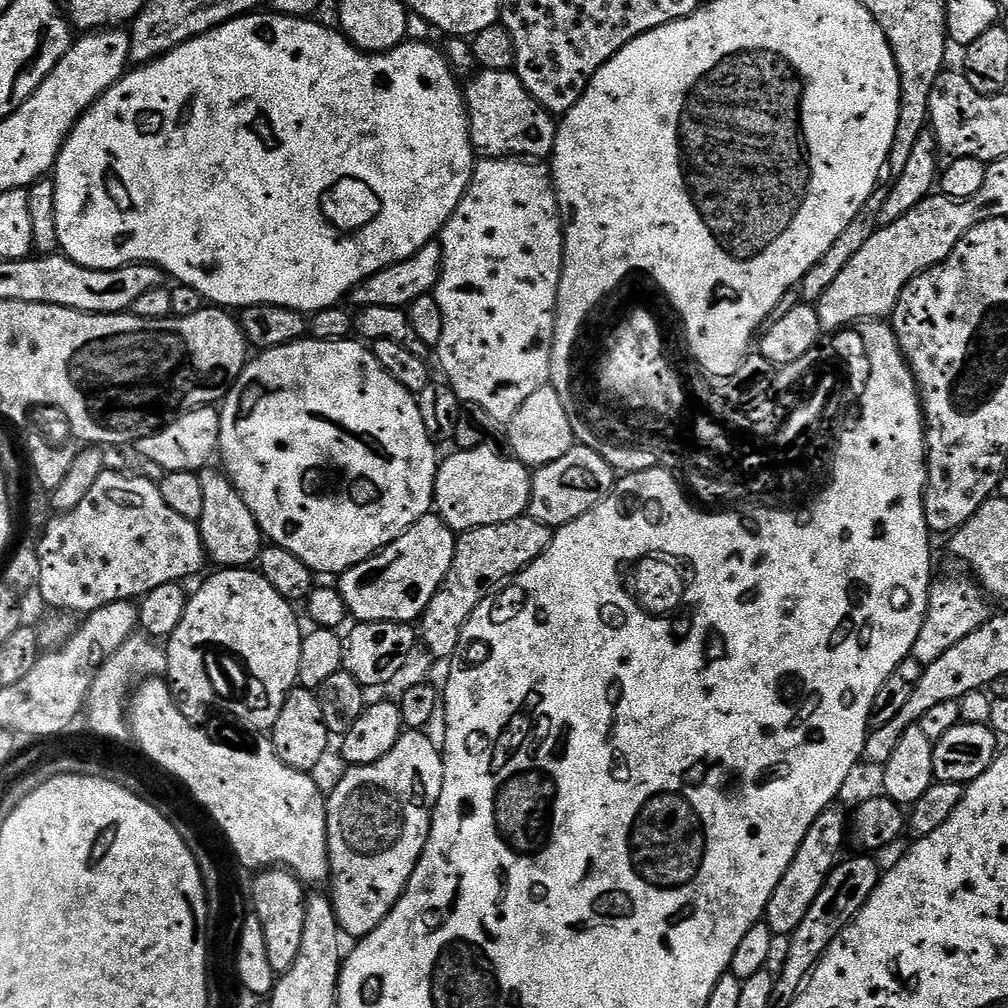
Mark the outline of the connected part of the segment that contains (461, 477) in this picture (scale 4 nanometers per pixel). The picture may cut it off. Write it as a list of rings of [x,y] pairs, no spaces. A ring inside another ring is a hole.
[[[489,448],[453,453],[439,461],[434,497],[435,511],[453,532],[459,534],[472,528],[498,526],[527,513],[532,497],[532,472],[522,461]]]

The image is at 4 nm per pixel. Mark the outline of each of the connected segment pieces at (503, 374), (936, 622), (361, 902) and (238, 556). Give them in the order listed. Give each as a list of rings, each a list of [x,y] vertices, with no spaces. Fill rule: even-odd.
[[[484,158],[472,169],[472,180],[468,190],[460,199],[454,214],[445,222],[438,233],[438,243],[444,255],[444,265],[440,268],[440,280],[436,283],[434,295],[438,306],[442,306],[442,338],[434,349],[434,360],[444,371],[443,379],[454,390],[454,394],[465,404],[477,404],[490,414],[490,418],[506,422],[514,418],[518,406],[534,394],[534,390],[548,384],[550,350],[556,317],[556,291],[564,265],[564,225],[560,223],[560,207],[556,204],[556,190],[552,187],[552,174],[549,165],[533,162],[528,158]]]
[[[952,576],[949,580],[937,579],[928,589],[928,614],[922,622],[922,630],[912,647],[911,659],[925,665],[942,658],[950,646],[962,642],[966,634],[974,634],[990,618],[988,612],[989,597],[985,595],[979,584],[971,579],[959,580]]]
[[[424,730],[404,731],[386,758],[378,758],[378,762],[366,766],[349,767],[336,789],[327,793],[330,899],[345,937],[369,936],[383,922],[388,911],[400,900],[420,861],[432,829],[432,812],[442,794],[444,777],[444,757],[437,741],[435,744],[428,734]]]
[[[209,466],[199,473],[202,482],[202,514],[198,521],[200,537],[209,561],[220,568],[247,568],[255,565],[260,558],[262,533],[250,506],[242,502],[238,490],[223,471]]]

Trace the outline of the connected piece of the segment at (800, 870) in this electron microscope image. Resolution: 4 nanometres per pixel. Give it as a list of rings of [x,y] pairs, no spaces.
[[[836,806],[828,807],[822,814],[818,814],[818,818],[814,818],[814,826],[806,830],[806,838],[802,838],[802,846],[798,846],[794,862],[790,862],[786,874],[782,874],[782,882],[774,886],[774,894],[770,894],[770,902],[764,911],[763,923],[767,924],[773,937],[788,938],[798,929],[798,924],[802,922],[802,918],[813,905],[828,876],[837,865],[836,855],[839,854],[840,847],[846,844],[849,832],[849,817],[847,815],[844,817]]]

